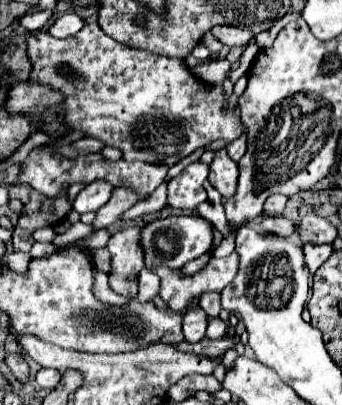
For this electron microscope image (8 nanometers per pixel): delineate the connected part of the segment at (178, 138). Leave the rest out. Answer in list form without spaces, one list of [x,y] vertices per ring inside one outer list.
[[[86,24],[76,36],[66,40],[56,40],[48,32],[34,32],[26,42],[28,60],[32,64],[30,82],[38,82],[42,86],[50,86],[64,96],[64,124],[68,132],[82,130],[84,136],[96,138],[106,146],[114,146],[122,150],[122,160],[126,162],[148,162],[148,164],[164,164],[174,166],[182,158],[190,156],[196,148],[208,146],[214,140],[232,142],[240,134],[244,134],[244,126],[240,118],[230,114],[230,108],[238,104],[238,98],[232,94],[228,100],[228,114],[222,112],[222,86],[214,86],[206,92],[206,86],[198,82],[176,58],[156,56],[152,52],[136,50],[126,44],[120,44],[106,36],[98,24]]]

